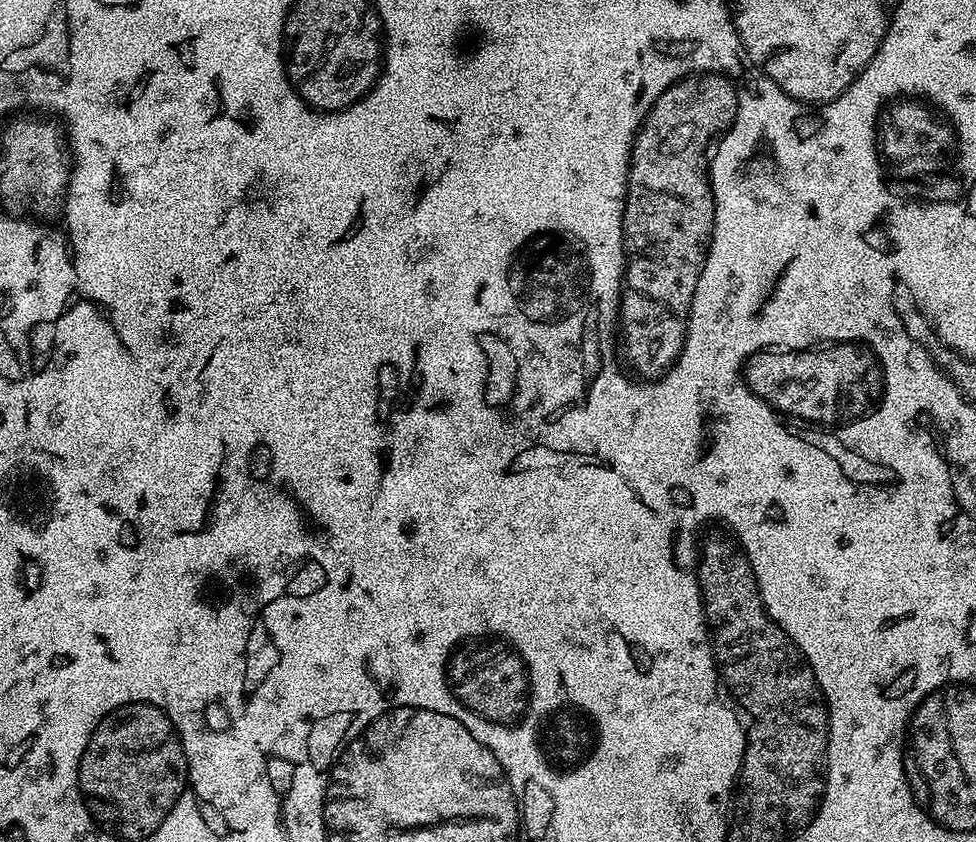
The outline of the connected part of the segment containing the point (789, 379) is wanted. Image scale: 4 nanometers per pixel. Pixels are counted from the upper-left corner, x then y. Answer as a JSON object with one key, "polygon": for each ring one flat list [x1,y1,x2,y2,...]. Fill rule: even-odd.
{"polygon":[[830,344,815,350,765,350,748,361,743,373,748,389,771,408,797,421,813,420,816,426,843,426,859,420,879,401,884,390,885,373,879,360,863,344]]}

